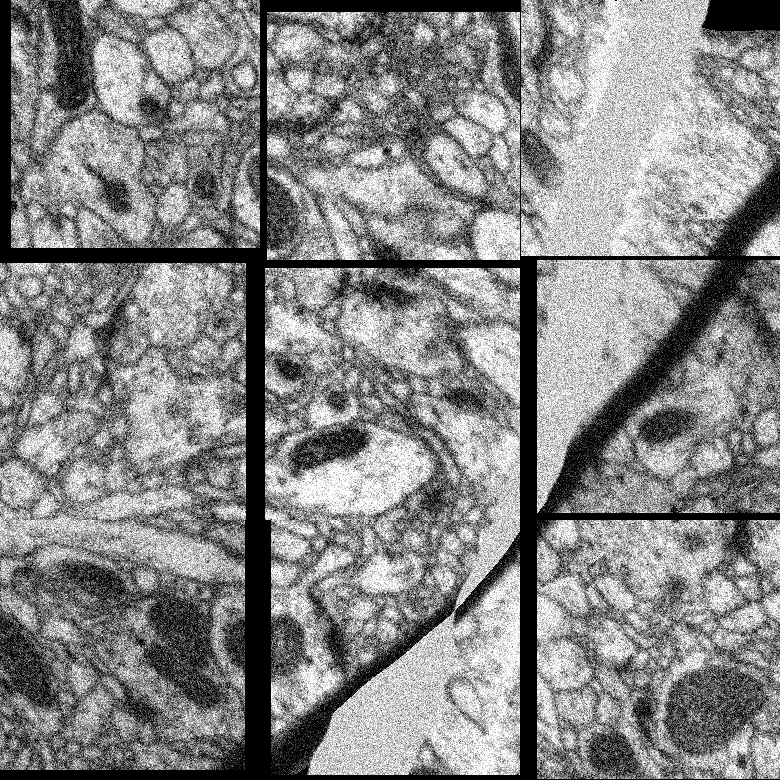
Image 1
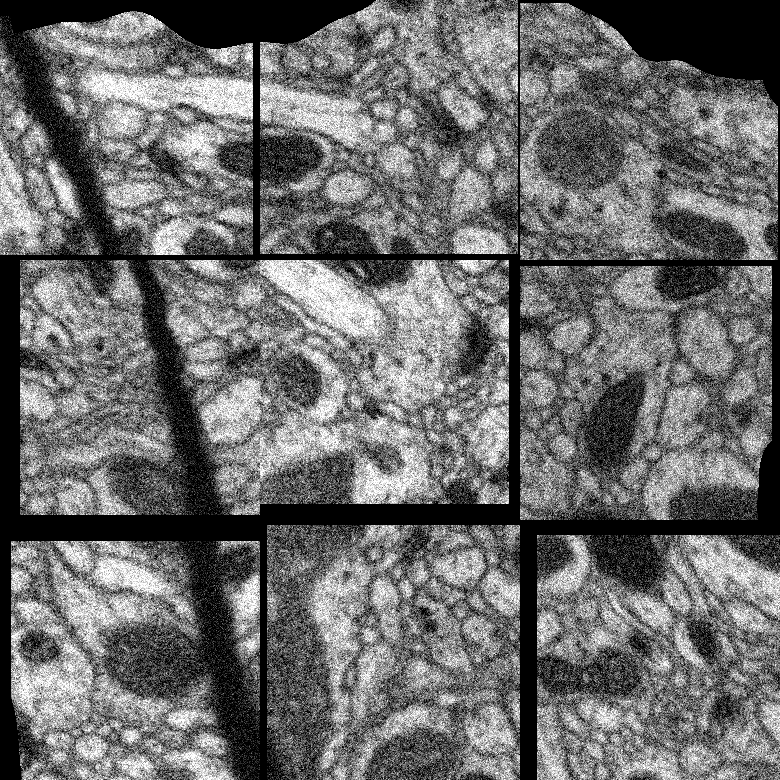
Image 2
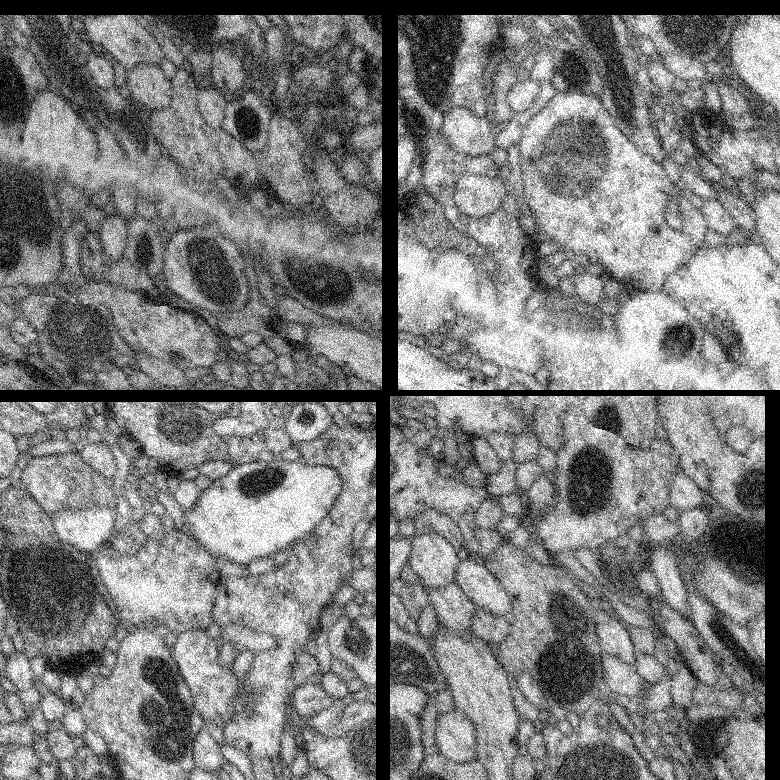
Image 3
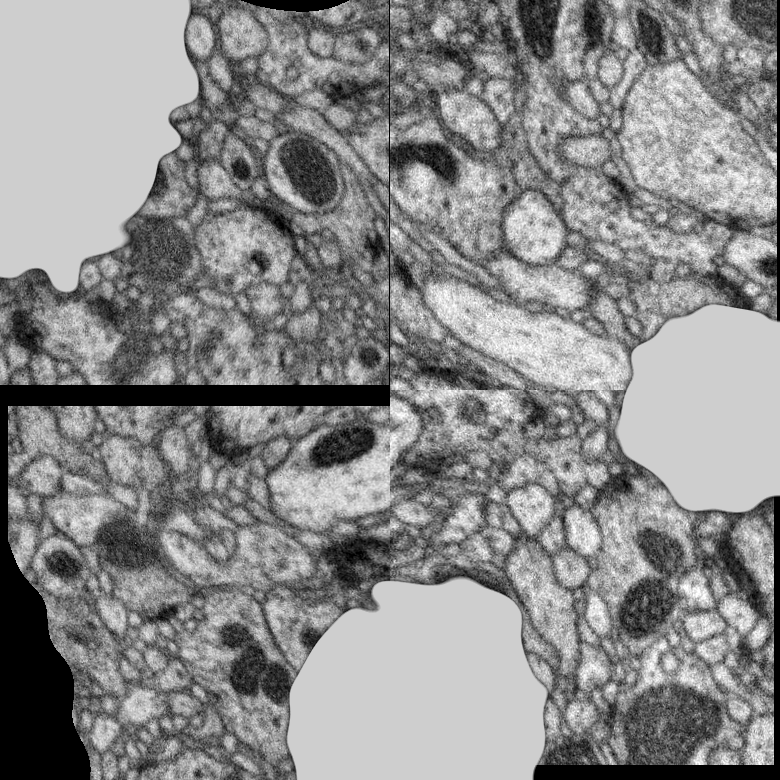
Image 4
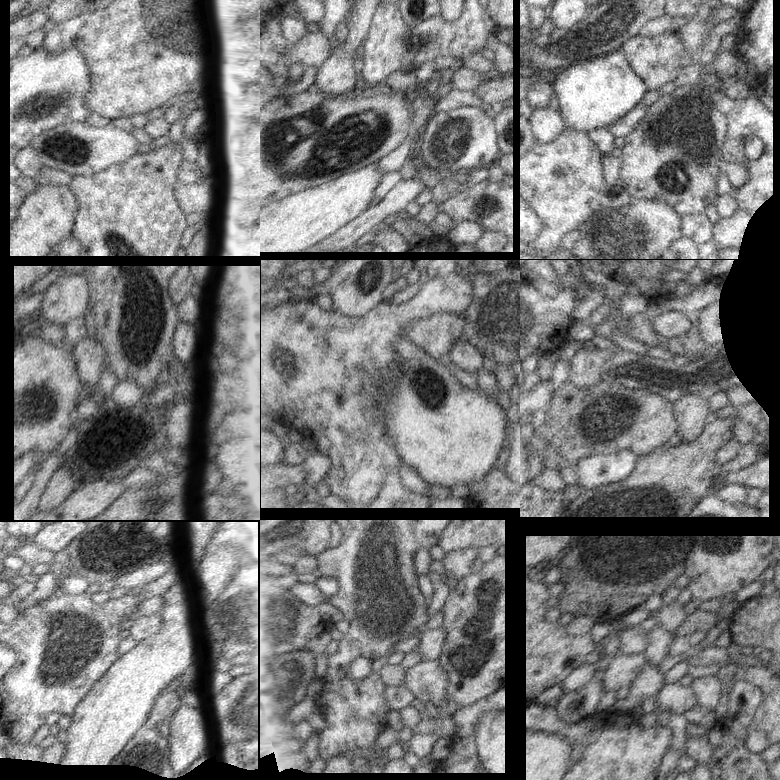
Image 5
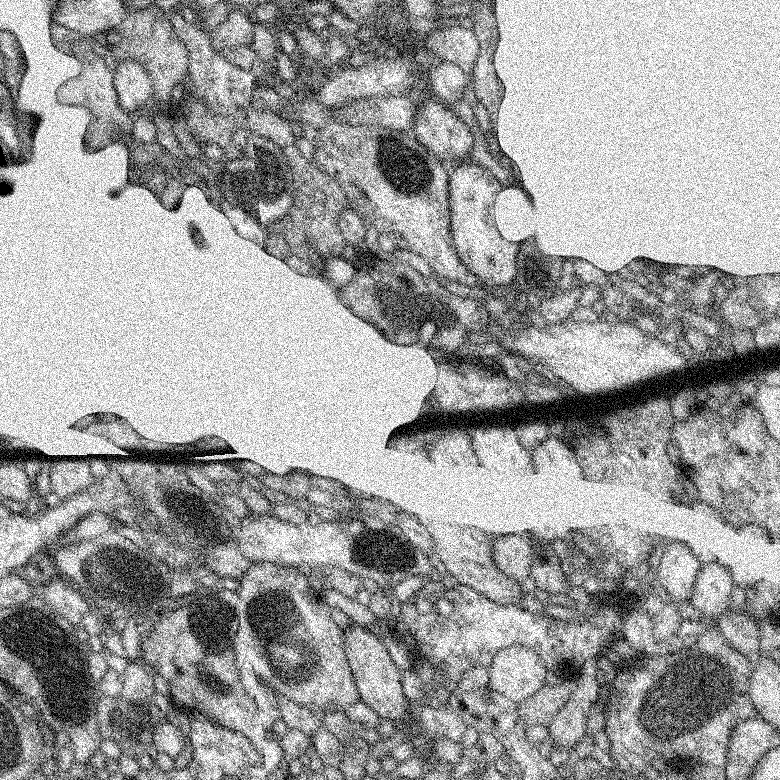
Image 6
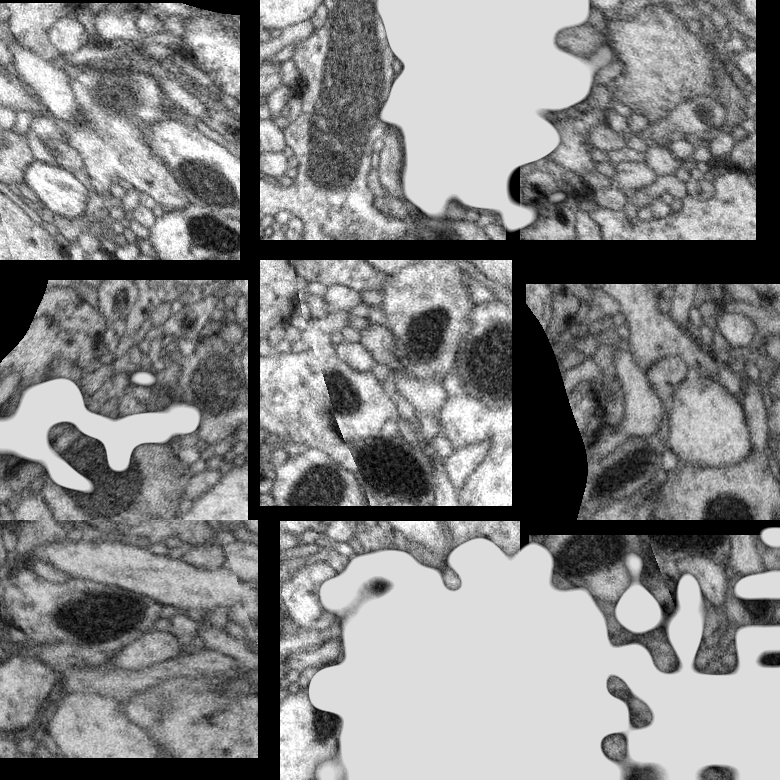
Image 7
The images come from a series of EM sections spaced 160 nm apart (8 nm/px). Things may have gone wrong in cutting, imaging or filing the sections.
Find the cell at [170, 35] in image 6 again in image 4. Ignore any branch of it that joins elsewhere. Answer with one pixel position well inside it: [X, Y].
[239, 36]

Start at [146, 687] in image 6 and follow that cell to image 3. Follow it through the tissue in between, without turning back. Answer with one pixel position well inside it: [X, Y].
[18, 763]

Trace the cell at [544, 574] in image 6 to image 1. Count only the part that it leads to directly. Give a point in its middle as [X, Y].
[617, 596]

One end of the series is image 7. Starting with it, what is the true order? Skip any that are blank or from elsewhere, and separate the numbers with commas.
7, 2, 5, 3, 4, 1, 6

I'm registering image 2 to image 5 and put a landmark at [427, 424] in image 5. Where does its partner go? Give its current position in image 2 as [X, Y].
[254, 582]

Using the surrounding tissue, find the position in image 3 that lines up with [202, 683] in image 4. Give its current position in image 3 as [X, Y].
[98, 729]

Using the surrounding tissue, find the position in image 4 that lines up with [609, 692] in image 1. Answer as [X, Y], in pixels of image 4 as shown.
[570, 705]

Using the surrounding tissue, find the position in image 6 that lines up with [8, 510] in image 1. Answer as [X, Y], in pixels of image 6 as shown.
[73, 501]

